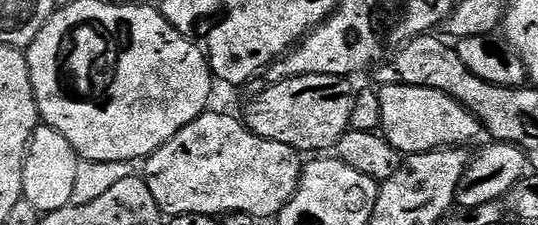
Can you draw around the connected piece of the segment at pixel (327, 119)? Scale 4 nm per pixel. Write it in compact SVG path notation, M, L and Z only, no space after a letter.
M296 76L269 83L250 103L245 103L240 117L256 136L288 144L288 148L305 152L330 152L337 147L340 136L350 129L355 87L351 79L340 76Z

